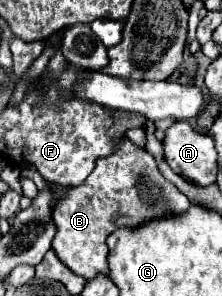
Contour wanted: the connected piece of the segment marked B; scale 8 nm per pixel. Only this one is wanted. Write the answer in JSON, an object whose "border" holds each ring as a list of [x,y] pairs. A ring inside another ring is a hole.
{"border":[[[126,137],[118,139],[114,145],[114,153],[98,159],[88,181],[82,185],[62,187],[50,183],[54,189],[62,189],[62,195],[52,207],[52,219],[56,223],[52,249],[66,267],[84,279],[92,279],[96,273],[108,275],[106,237],[114,229],[122,225],[136,227],[154,217],[180,213],[190,205],[190,199],[160,175],[154,157],[146,149]]]}

